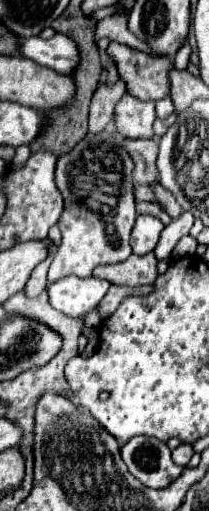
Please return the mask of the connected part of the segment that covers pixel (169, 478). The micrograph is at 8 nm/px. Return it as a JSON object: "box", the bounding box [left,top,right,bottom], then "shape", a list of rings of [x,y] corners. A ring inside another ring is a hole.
{"box":[121,436,183,488],"shape":[[[135,436],[121,446],[123,462],[129,472],[149,488],[165,488],[183,474],[183,468],[171,460],[171,450],[181,444],[178,438],[159,442],[149,436]]]}

